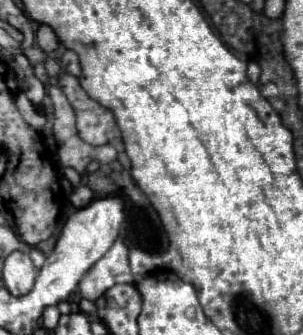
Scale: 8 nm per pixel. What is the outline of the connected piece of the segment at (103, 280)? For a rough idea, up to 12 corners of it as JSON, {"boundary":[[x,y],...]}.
{"boundary":[[128,243],[112,249],[82,277],[78,289],[96,301],[116,283],[132,283]]}

